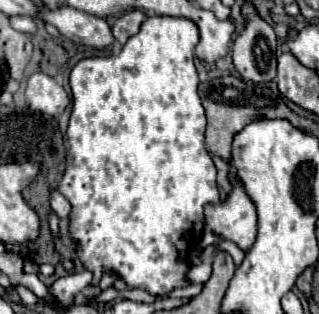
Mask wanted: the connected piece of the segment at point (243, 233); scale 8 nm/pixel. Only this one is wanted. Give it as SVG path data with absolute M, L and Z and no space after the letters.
M230 173L228 179L232 185L232 191L228 193L228 197L220 203L206 205L206 211L204 211L206 229L218 237L224 237L236 243L246 253L250 251L258 235L256 207L250 195L246 193L244 183L238 179L238 175Z

